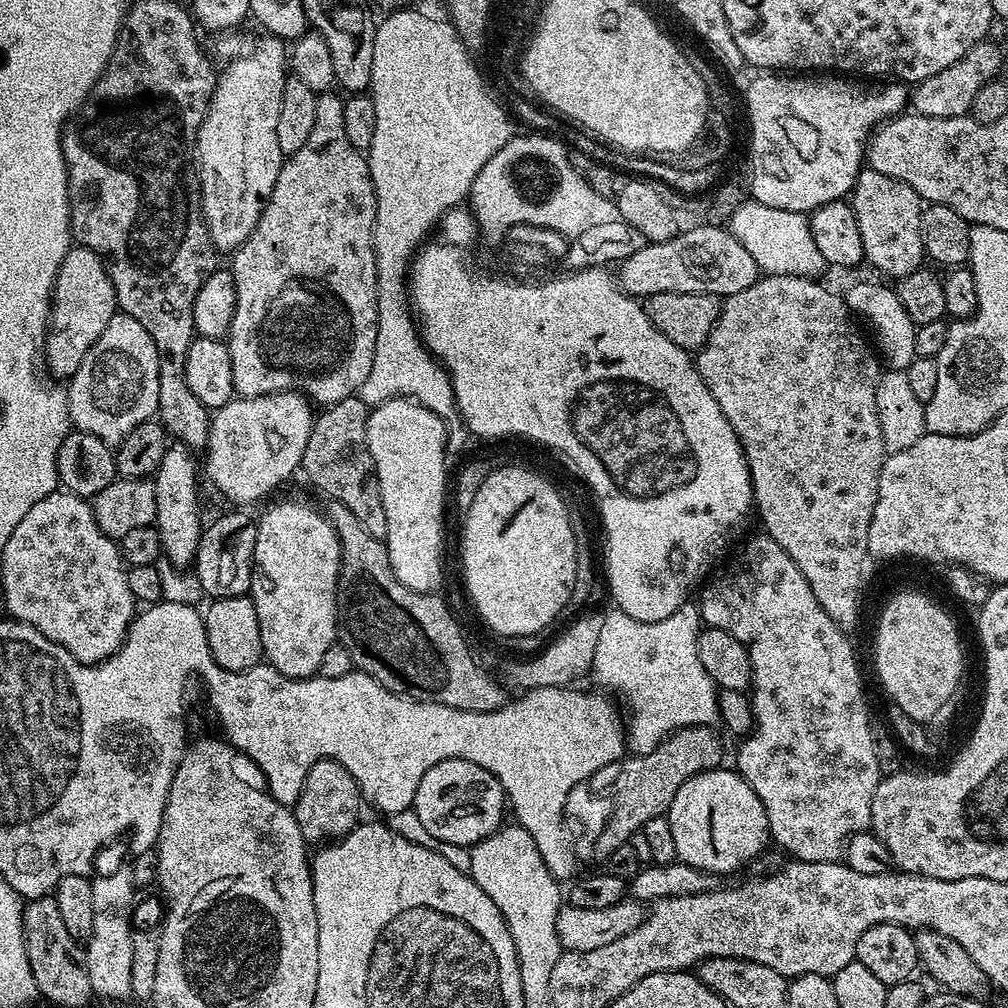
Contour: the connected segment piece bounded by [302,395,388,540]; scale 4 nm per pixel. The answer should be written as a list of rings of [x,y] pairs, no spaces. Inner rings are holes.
[[[359,395],[342,398],[337,404],[327,405],[324,412],[312,421],[310,438],[306,442],[302,472],[320,492],[325,492],[329,501],[346,506],[362,522],[366,534],[384,540],[388,535],[386,510],[382,510],[380,487],[376,471],[366,446],[366,422],[369,405],[363,404]]]

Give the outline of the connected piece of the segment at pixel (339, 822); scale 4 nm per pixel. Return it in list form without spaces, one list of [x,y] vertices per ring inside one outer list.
[[[319,760],[314,762],[314,766],[310,766],[306,774],[294,811],[305,841],[332,842],[355,827],[360,804],[362,805],[360,790],[356,787],[352,775],[346,770],[346,766],[342,766],[336,760]]]

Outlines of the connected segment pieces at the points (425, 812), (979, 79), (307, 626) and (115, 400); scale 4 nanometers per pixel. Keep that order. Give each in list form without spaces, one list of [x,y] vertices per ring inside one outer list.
[[[443,760],[422,774],[412,808],[434,838],[471,846],[501,827],[504,812],[506,816],[506,797],[504,788],[491,774],[482,770],[482,766],[465,760]]]
[[[988,38],[979,40],[973,48],[966,50],[966,54],[962,54],[962,58],[958,58],[958,62],[954,62],[954,66],[946,66],[946,70],[938,70],[938,74],[930,74],[930,78],[915,84],[910,92],[911,111],[917,116],[930,118],[954,118],[965,115],[972,107],[974,94],[978,94],[978,90],[982,90],[984,84],[988,84],[1001,75],[999,72],[1004,64],[1004,56],[1000,53],[999,46],[991,44],[990,41],[991,39]]]
[[[280,500],[258,516],[250,595],[262,626],[264,660],[291,680],[307,680],[317,675],[326,650],[337,643],[336,587],[339,581],[340,539],[321,509],[319,512],[311,508],[304,500]]]
[[[117,311],[116,315],[106,322],[106,330],[102,330],[102,338],[94,342],[94,346],[82,358],[82,366],[67,381],[68,418],[79,431],[94,434],[94,438],[102,438],[109,446],[119,446],[134,430],[134,426],[142,426],[142,422],[153,419],[158,413],[158,378],[160,377],[160,355],[154,346],[154,338],[142,326],[130,318],[125,312]]]

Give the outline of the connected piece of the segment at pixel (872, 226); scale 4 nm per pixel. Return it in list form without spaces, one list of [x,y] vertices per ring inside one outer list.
[[[864,170],[856,178],[850,203],[858,222],[858,234],[862,234],[864,258],[869,265],[872,263],[882,275],[891,278],[914,274],[914,270],[922,267],[926,260],[922,246],[925,205],[913,188],[881,172]]]

